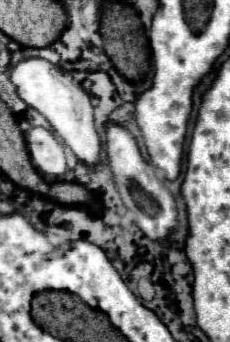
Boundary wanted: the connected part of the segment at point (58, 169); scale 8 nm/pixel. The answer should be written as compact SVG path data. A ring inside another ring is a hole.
M42 127L29 130L27 148L29 148L33 166L47 182L63 180L63 174L67 172L65 150L63 150L63 144L51 132L47 132Z

